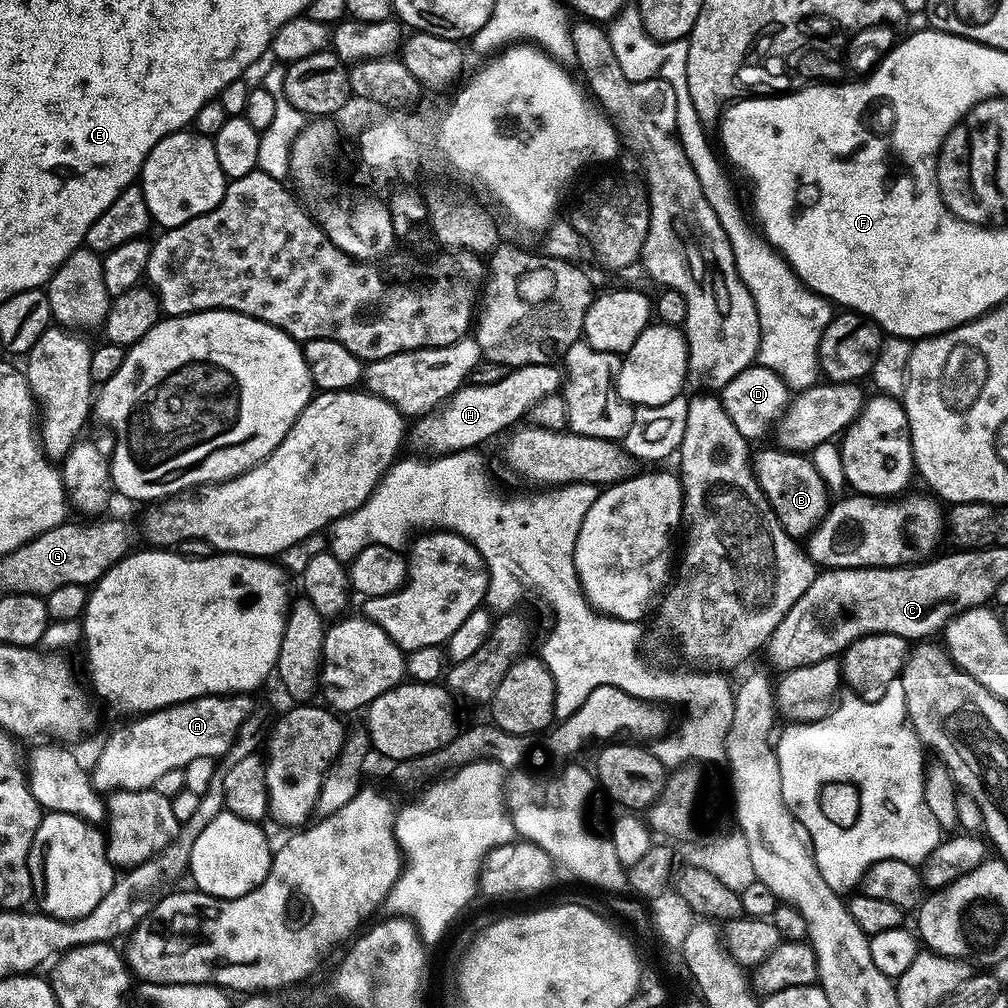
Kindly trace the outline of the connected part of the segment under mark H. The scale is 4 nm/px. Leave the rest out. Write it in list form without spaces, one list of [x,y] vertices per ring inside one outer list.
[[[555,363],[527,364],[503,373],[489,384],[472,384],[459,388],[449,396],[439,408],[419,417],[410,428],[410,442],[417,448],[417,453],[429,457],[447,456],[450,452],[466,452],[479,449],[483,440],[496,436],[499,432],[507,433],[513,426],[519,425],[520,419],[527,417],[533,405],[544,396],[559,393],[562,388],[562,372]]]

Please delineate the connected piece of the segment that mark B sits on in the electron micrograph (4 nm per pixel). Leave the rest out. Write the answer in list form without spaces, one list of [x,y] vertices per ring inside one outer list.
[[[772,448],[755,453],[754,475],[759,480],[760,489],[766,494],[778,522],[782,522],[786,534],[793,538],[807,538],[828,513],[828,488],[824,485],[819,470],[807,460],[807,455]]]

